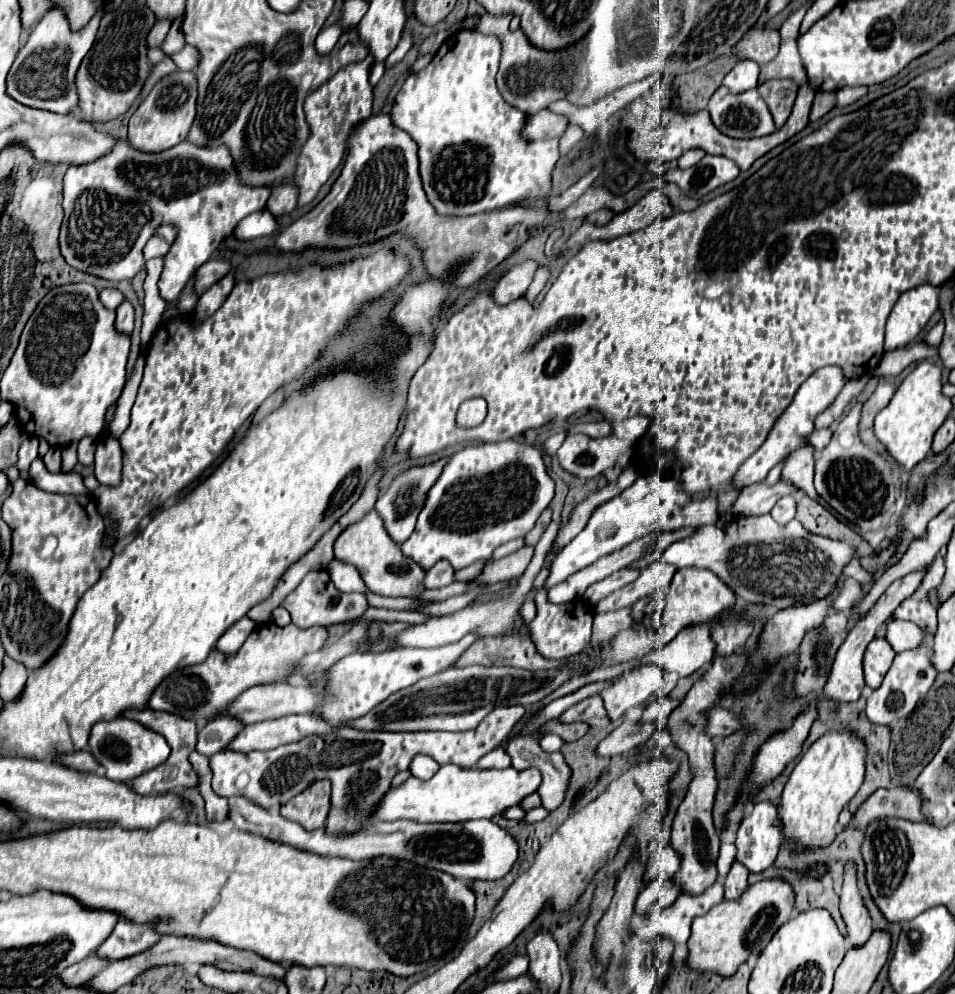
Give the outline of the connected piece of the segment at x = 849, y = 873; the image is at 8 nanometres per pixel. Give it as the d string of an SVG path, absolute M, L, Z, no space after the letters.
M853 860L845 864L845 882L841 890L841 916L847 924L847 936L849 936L849 948L863 944L869 934L873 932L873 920L871 914L863 902L863 896L857 886L857 866Z

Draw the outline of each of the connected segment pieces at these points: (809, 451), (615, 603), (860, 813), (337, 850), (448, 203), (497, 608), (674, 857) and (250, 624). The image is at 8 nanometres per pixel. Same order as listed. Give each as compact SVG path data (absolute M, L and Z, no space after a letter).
M805 446L803 450L793 452L789 460L783 466L783 480L789 480L803 492L807 492L813 500L819 500L819 494L813 486L813 474L815 474L815 458L813 458L813 448Z
M661 562L649 564L645 570L641 570L641 574L635 582L631 582L625 588L609 594L605 600L601 600L597 604L595 610L607 612L607 610L625 608L625 606L631 606L633 602L637 602L643 596L649 596L653 592L661 592L661 590L669 588L669 582L671 582L675 570L677 570L675 566L661 564Z
M893 786L875 790L859 808L851 820L851 828L863 830L873 820L883 818L903 818L911 822L923 822L925 816L921 812L923 798L911 786Z
M247 798L235 800L229 816L233 818L239 830L261 834L265 838L273 838L275 842L285 842L297 846L299 850L315 852L327 858L335 856L349 860L371 860L387 856L387 858L407 860L425 868L435 868L465 880L503 878L517 860L517 844L503 828L493 824L493 820L471 820L455 824L419 824L411 820L373 822L367 828L361 828L353 834L329 834L325 826L319 830L305 830L301 824L283 818L275 810L265 810L249 802Z
M459 30L455 32L451 38L447 38L443 42L443 46L437 50L433 62L429 66L425 66L423 70L411 74L405 84L401 86L401 92L395 98L395 104L391 108L391 116L393 122L397 122L397 126L405 132L411 134L411 138L419 144L419 170L421 170L421 178L423 178L423 188L427 192L427 200L435 206L437 214L441 216L469 216L469 214L479 214L479 212L489 212L489 210L497 210L515 202L524 204L533 203L538 199L545 198L546 201L553 196L549 195L549 184L551 184L552 170L555 162L559 160L559 138L551 138L551 140L529 140L523 136L523 128L527 124L527 114L517 110L515 106L507 104L501 96L501 92L497 90L497 68L499 68L499 60L501 60L501 40L499 36L487 36L481 34L477 30Z
M559 516L553 518L553 522L547 526L547 532L541 536L541 540L537 542L535 546L535 556L531 560L531 564L527 566L525 574L521 576L519 580L519 586L517 590L509 596L509 598L503 598L501 602L487 602L487 604L473 604L473 606L467 606L455 614L449 614L449 616L441 616L441 618L431 618L429 622L425 624L417 624L417 626L411 626L407 632L399 634L397 636L397 644L403 646L403 648L437 648L437 646L443 646L443 644L451 644L451 642L457 642L461 640L467 632L477 632L479 638L481 636L497 636L497 634L503 634L503 632L509 632L511 628L517 628L521 632L527 632L527 626L523 626L521 618L519 618L519 608L521 608L521 602L525 598L525 594L533 588L533 580L535 576L539 574L541 566L543 566L543 560L545 560L545 554L547 550L551 548L555 536L557 536L557 528L559 528Z
M667 844L665 848L661 850L655 850L651 856L649 856L649 862L647 862L647 872L651 880L667 880L671 878L677 870L681 868L681 854L677 854L677 850Z
M243 616L239 622L235 622L219 640L217 640L217 650L223 654L235 654L239 646L247 640L247 636L253 632L255 622L249 616Z

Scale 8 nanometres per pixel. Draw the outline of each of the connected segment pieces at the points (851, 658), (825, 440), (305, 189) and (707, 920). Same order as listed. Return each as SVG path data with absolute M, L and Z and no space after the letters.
M925 570L921 572L913 572L913 574L907 574L905 578L901 580L895 580L885 592L883 596L877 600L877 604L849 630L849 636L845 638L845 642L841 644L841 648L837 650L837 656L835 656L835 662L833 662L833 668L827 676L827 682L823 686L823 690L819 692L819 700L837 700L837 702L851 702L851 700L857 700L861 696L861 690L865 686L865 680L863 680L863 652L867 648L867 644L875 638L875 632L877 628L887 620L891 618L893 610L901 604L901 600L909 598L917 586L921 584L921 578L923 578Z
M821 428L821 430L815 430L815 434L811 434L809 442L815 446L817 452L821 452L831 442L831 438L833 438L831 428Z
M367 56L363 62L349 64L347 68L339 70L331 80L327 80L321 88L311 92L305 100L305 114L311 126L309 142L301 150L301 158L297 160L295 182L299 186L299 206L311 202L319 188L327 182L333 170L341 164L341 158L347 148L349 130L371 116L371 102L373 90L369 84L369 66L373 64L373 56Z
M769 878L745 888L737 900L723 900L705 916L697 916L691 926L689 964L695 970L715 970L721 976L733 974L739 964L747 962L751 954L759 954L775 930L793 916L795 890L783 878Z

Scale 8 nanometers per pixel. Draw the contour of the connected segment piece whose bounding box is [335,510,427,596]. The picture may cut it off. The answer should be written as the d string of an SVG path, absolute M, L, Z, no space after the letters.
M375 510L365 514L359 522L351 524L335 542L335 558L347 564L353 564L367 590L379 596L417 596L425 592L427 588L423 586L423 580L427 576L427 570L421 568L413 558L403 556L399 544L395 544L387 530L383 528L383 522Z

